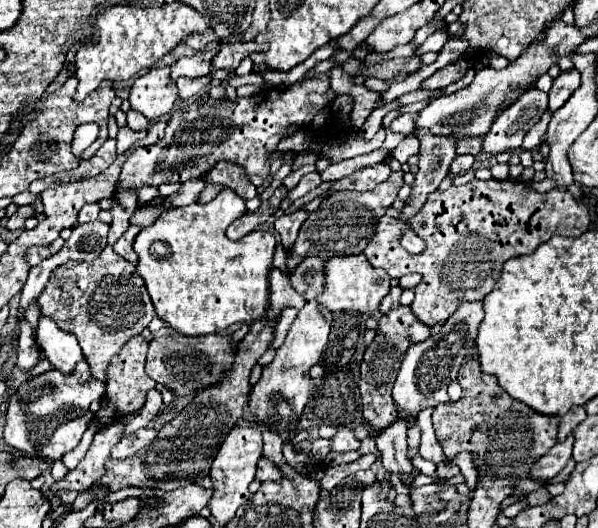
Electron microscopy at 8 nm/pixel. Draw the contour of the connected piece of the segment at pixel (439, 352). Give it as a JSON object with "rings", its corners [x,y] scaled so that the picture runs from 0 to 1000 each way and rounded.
{"rings":[[[781,572],[741,614],[734,633],[724,633],[717,644],[701,648],[697,655],[681,663],[664,723],[657,731],[657,758],[664,769],[667,792],[687,795],[687,792],[697,792],[697,784],[707,773],[717,773],[717,769],[727,773],[731,765],[751,761],[751,746],[747,746],[751,723],[764,716],[768,697],[784,678],[798,674],[794,640],[798,640],[798,617],[804,602],[808,602],[804,572]]]}

